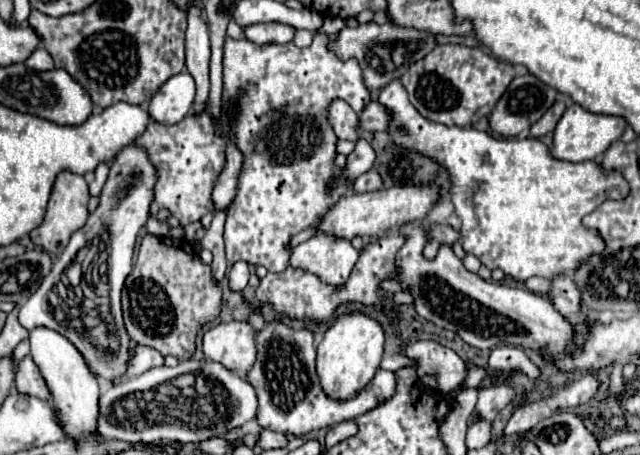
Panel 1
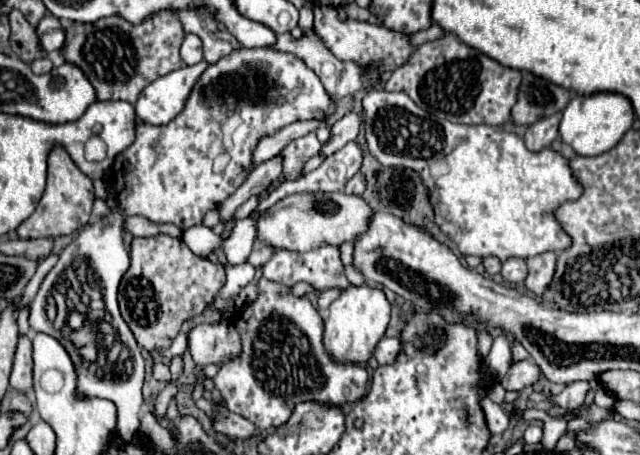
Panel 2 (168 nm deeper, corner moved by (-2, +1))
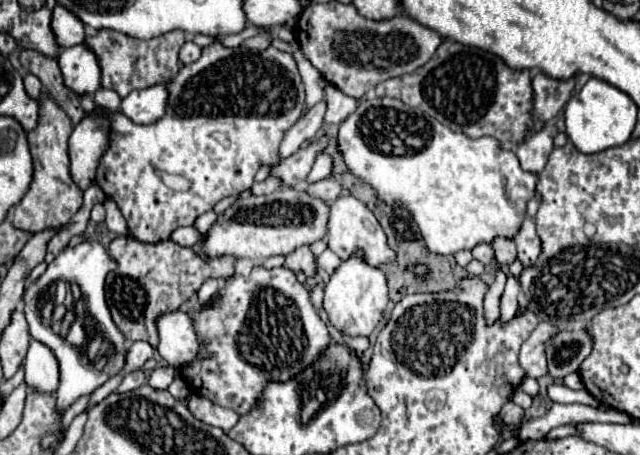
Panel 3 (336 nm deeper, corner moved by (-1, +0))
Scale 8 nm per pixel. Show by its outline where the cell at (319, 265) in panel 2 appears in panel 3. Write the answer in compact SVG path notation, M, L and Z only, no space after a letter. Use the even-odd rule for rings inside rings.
M297 247L297 251L287 255L285 267L295 273L305 271L305 275L313 275L315 273L315 257L309 247Z

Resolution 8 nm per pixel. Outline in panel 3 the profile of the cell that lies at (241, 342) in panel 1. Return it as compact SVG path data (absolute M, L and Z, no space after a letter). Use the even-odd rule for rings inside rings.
M171 311L157 317L157 333L159 333L159 355L171 367L183 367L193 357L197 357L199 343L193 329L193 321L183 311Z

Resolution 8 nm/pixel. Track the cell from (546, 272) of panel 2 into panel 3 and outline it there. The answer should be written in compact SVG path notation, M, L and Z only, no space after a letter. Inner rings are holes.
M531 217L523 219L515 235L515 245L517 245L517 257L523 265L533 265L537 261L537 255L541 251L541 241L535 233L535 223Z

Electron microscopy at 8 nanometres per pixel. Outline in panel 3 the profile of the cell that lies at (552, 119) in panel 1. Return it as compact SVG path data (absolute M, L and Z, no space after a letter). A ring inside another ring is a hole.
M555 121L545 123L541 131L531 133L517 149L517 157L521 161L521 169L529 173L541 173L549 153L553 151L553 137L557 135L557 125Z

